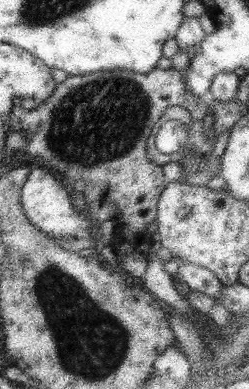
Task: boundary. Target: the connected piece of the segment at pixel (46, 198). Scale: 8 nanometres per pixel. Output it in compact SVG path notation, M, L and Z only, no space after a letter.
M43 168L30 170L19 195L19 204L28 223L50 239L68 239L83 231L92 232L93 226L85 210L78 211L71 206L68 192L69 187L58 182L50 171Z

